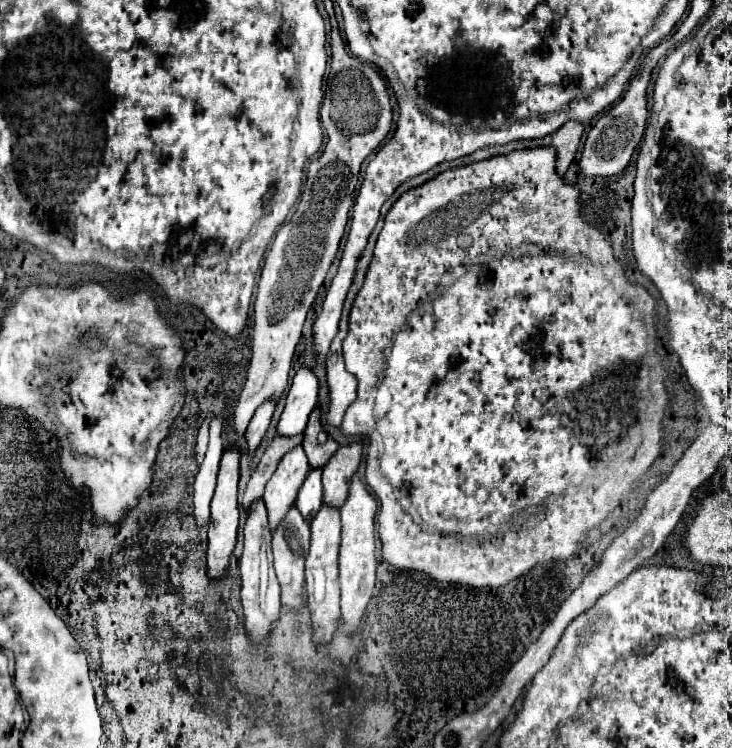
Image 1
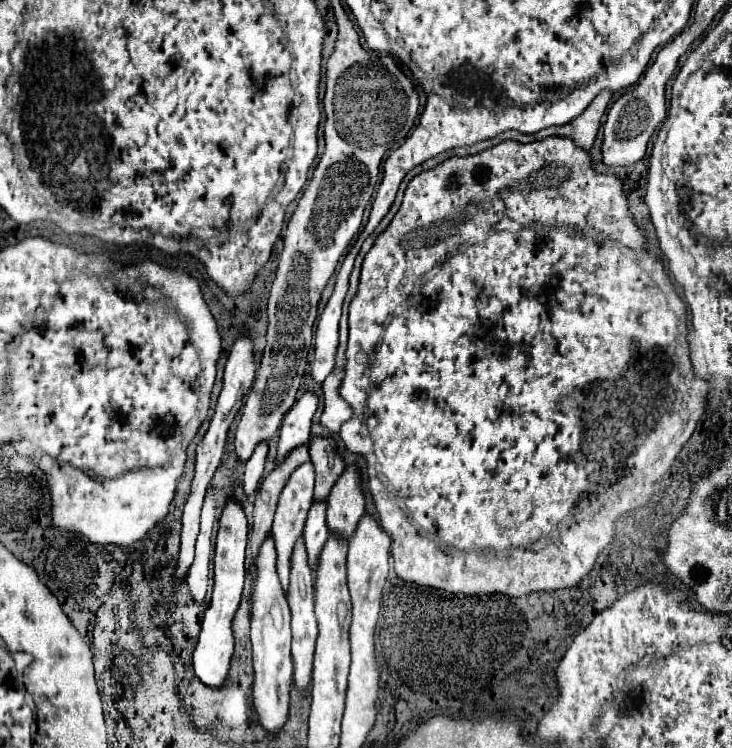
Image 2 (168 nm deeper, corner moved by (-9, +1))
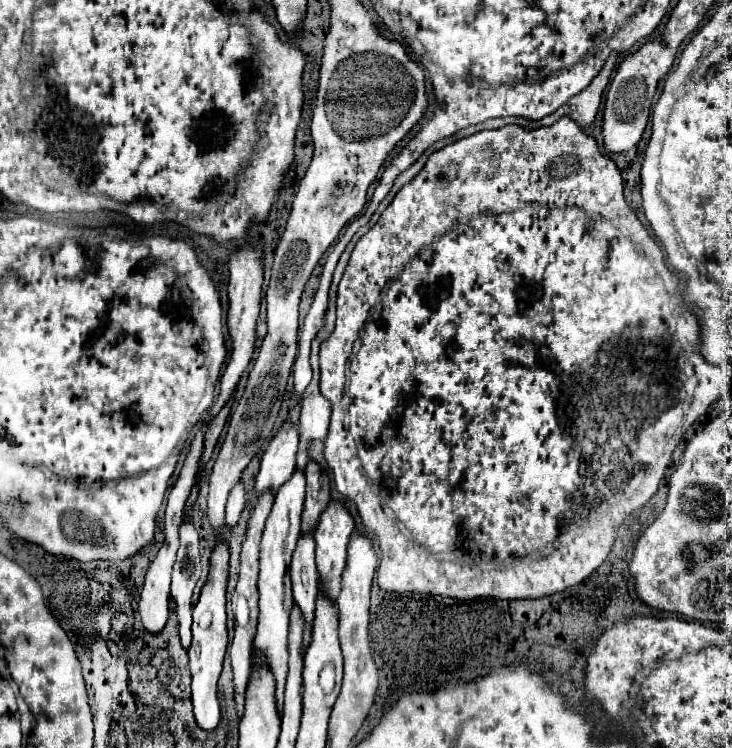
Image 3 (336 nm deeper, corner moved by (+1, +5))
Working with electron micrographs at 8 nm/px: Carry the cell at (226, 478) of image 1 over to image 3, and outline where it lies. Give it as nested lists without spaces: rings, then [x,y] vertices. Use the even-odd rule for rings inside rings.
[[[218,541],[210,555],[210,573],[206,585],[202,587],[198,605],[194,607],[194,623],[192,623],[192,645],[188,649],[190,673],[192,673],[192,703],[194,717],[198,725],[206,731],[212,731],[220,721],[220,703],[216,697],[216,683],[222,673],[222,661],[228,645],[226,631],[226,587],[228,587],[228,561],[230,549],[226,541]]]

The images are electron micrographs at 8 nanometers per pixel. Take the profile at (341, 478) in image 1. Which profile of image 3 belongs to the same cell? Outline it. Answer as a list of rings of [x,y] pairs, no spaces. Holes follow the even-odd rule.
[[[330,501],[322,511],[314,539],[316,565],[324,591],[336,599],[340,593],[340,575],[346,565],[346,545],[354,531],[354,519],[340,501]]]

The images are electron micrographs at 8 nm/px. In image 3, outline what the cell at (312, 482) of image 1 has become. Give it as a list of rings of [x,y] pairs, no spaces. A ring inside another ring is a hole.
[[[302,533],[296,551],[292,555],[290,563],[290,577],[292,577],[292,589],[294,589],[294,601],[304,611],[304,617],[308,621],[308,633],[304,633],[304,649],[310,643],[310,629],[312,629],[312,617],[314,617],[314,601],[318,593],[318,569],[316,569],[316,541],[314,533]]]

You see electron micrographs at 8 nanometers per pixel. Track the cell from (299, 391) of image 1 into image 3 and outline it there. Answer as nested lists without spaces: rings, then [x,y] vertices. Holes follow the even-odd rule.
[[[290,419],[278,429],[278,433],[270,439],[264,455],[262,465],[256,475],[256,491],[262,493],[264,489],[276,489],[288,481],[292,471],[296,469],[296,451],[298,451],[298,429],[292,425]]]

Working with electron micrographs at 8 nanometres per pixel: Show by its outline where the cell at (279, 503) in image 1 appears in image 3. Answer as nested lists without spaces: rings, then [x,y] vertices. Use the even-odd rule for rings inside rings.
[[[296,469],[292,477],[276,491],[276,499],[272,511],[266,519],[264,535],[260,541],[260,577],[258,577],[258,591],[260,591],[260,619],[258,619],[258,633],[254,639],[256,649],[266,657],[274,677],[276,677],[276,697],[282,711],[282,693],[284,693],[284,677],[288,671],[288,653],[286,653],[286,635],[288,635],[288,615],[292,609],[292,587],[288,577],[290,557],[296,547],[296,539],[300,535],[300,515],[304,505],[304,473]]]

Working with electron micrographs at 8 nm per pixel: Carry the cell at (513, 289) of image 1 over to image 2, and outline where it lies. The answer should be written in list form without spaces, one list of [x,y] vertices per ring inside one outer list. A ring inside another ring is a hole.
[[[546,137],[542,141],[534,141],[534,143],[518,143],[518,141],[502,141],[486,151],[480,151],[476,155],[466,155],[466,157],[450,157],[446,161],[442,161],[440,165],[436,165],[434,169],[430,171],[424,171],[420,175],[416,175],[410,183],[408,183],[408,189],[404,193],[404,201],[400,205],[400,211],[396,213],[396,217],[392,219],[392,223],[388,225],[388,229],[384,233],[378,235],[378,239],[374,241],[372,249],[366,253],[364,257],[364,263],[362,263],[362,273],[360,273],[360,285],[358,285],[358,295],[354,295],[354,299],[350,301],[350,337],[348,337],[348,349],[346,349],[346,373],[344,373],[344,379],[340,383],[340,395],[344,401],[348,401],[348,405],[352,407],[354,415],[342,425],[340,429],[340,437],[346,445],[346,449],[350,453],[356,453],[356,455],[362,455],[368,463],[368,489],[372,493],[372,501],[374,501],[374,507],[376,507],[376,513],[382,521],[382,529],[392,537],[392,557],[394,557],[394,571],[396,575],[402,579],[402,581],[408,581],[408,583],[414,583],[414,585],[424,585],[424,587],[432,587],[432,589],[442,589],[442,591],[448,591],[448,593],[462,593],[462,595],[484,595],[484,593],[504,593],[504,595],[510,595],[510,597],[520,597],[520,595],[528,595],[532,591],[556,591],[556,589],[568,589],[568,587],[576,587],[594,567],[598,555],[612,543],[614,539],[615,521],[625,512],[633,511],[639,507],[645,506],[650,501],[653,493],[654,486],[657,481],[670,470],[672,463],[676,461],[682,445],[692,437],[698,421],[700,421],[700,415],[704,413],[704,403],[706,403],[706,395],[702,389],[692,389],[696,385],[694,379],[698,379],[694,376],[693,367],[690,360],[690,350],[687,340],[688,333],[686,335],[686,345],[682,345],[680,341],[680,331],[678,331],[678,317],[676,313],[670,309],[668,305],[668,297],[664,291],[660,291],[660,281],[656,279],[654,271],[660,271],[664,269],[662,267],[662,261],[656,259],[652,253],[648,253],[648,245],[646,245],[646,237],[644,233],[636,227],[636,223],[632,223],[630,219],[632,213],[628,209],[628,199],[626,199],[626,191],[624,191],[624,185],[622,185],[622,179],[616,177],[616,175],[602,175],[602,173],[596,173],[594,167],[592,167],[592,155],[590,151],[584,151],[582,147],[574,145],[574,141],[570,141],[568,137]],[[376,461],[378,461],[378,471],[380,471],[380,477],[382,481],[392,489],[388,491],[384,487],[384,483],[380,481],[378,473],[376,473]]]

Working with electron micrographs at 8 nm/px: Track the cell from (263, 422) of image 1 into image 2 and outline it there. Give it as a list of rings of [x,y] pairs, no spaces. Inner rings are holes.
[[[262,443],[258,445],[258,449],[254,451],[254,455],[250,457],[250,461],[246,463],[246,471],[244,471],[244,495],[250,497],[256,493],[258,489],[258,481],[262,477],[262,471],[264,471],[264,461],[266,461],[266,453],[268,453],[268,445]]]

